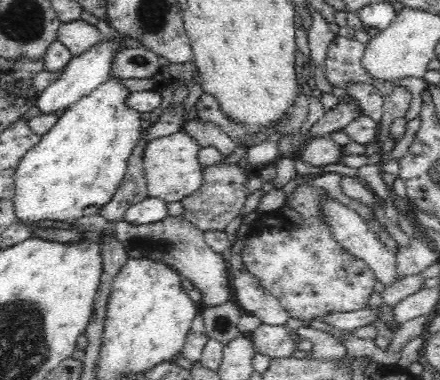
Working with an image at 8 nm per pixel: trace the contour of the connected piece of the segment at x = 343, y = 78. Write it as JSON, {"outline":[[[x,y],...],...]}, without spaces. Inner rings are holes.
{"outline":[[[342,33],[337,34],[325,58],[325,78],[335,88],[350,85],[374,85],[376,78],[367,73],[362,59],[366,45]]]}

